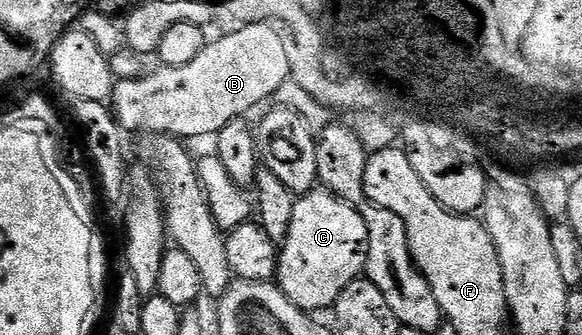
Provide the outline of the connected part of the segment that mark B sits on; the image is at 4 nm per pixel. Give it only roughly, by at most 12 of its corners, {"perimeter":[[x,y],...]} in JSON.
{"perimeter":[[271,23],[121,80],[125,133],[215,137],[290,78]]}

